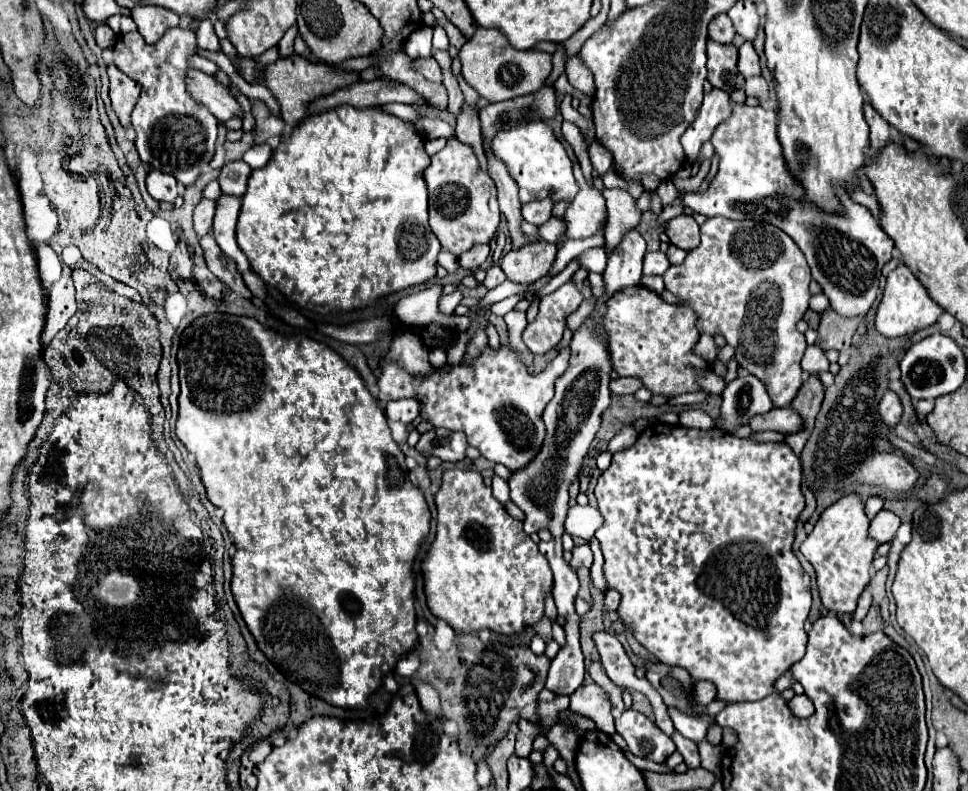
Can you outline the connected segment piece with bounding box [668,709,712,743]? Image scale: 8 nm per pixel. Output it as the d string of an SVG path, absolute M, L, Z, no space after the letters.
M668 709L674 727L690 741L694 743L702 743L706 739L706 731L708 725L712 723L712 717L692 717L692 715L684 715L678 709Z

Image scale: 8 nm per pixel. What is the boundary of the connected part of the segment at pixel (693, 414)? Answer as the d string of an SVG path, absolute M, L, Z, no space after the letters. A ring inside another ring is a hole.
M686 409L686 411L680 411L678 417L680 417L680 425L684 427L696 427L702 430L714 427L714 419L708 417L708 413L702 409Z

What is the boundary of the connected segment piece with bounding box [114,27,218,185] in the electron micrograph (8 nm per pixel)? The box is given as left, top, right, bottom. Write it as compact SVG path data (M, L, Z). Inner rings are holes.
M188 27L168 29L154 45L148 45L136 31L120 35L114 45L116 67L142 85L142 95L132 111L138 155L150 167L174 175L182 185L192 185L200 167L212 161L218 135L218 119L198 105L184 87L186 59L196 53L196 47L196 35Z

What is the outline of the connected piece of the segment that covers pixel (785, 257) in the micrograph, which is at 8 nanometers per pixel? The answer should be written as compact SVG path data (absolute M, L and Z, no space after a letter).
M714 217L700 227L700 237L702 243L686 255L684 263L668 267L662 275L666 289L680 299L680 303L676 303L678 307L688 307L696 313L700 335L708 333L714 337L720 333L726 343L736 349L738 365L766 385L774 407L788 407L802 385L800 359L806 351L806 339L796 329L796 323L808 311L810 301L810 267L802 251L784 231L764 221Z

